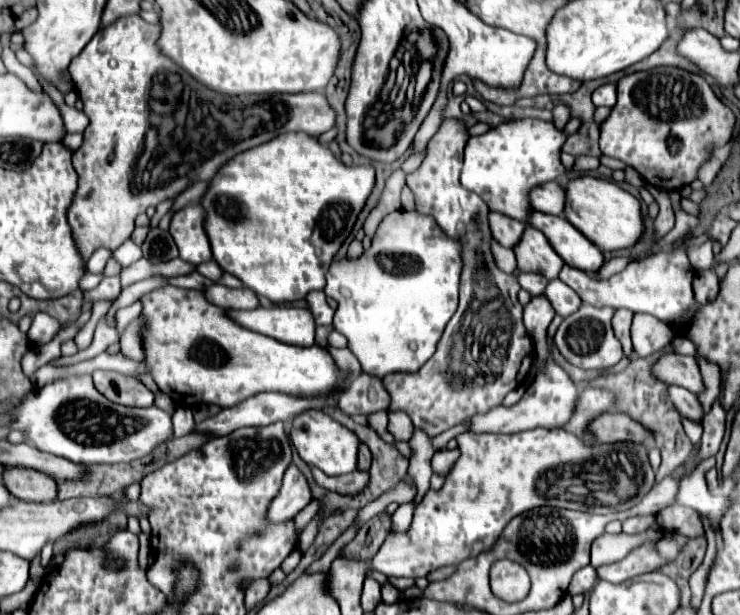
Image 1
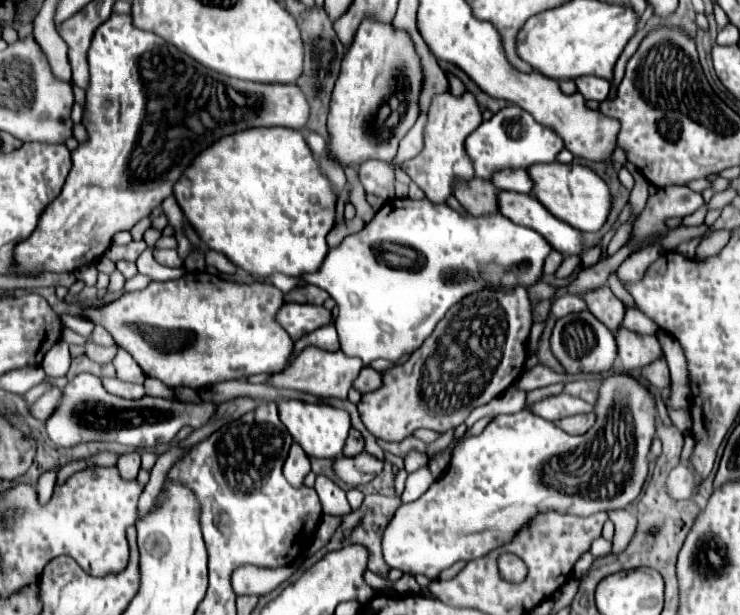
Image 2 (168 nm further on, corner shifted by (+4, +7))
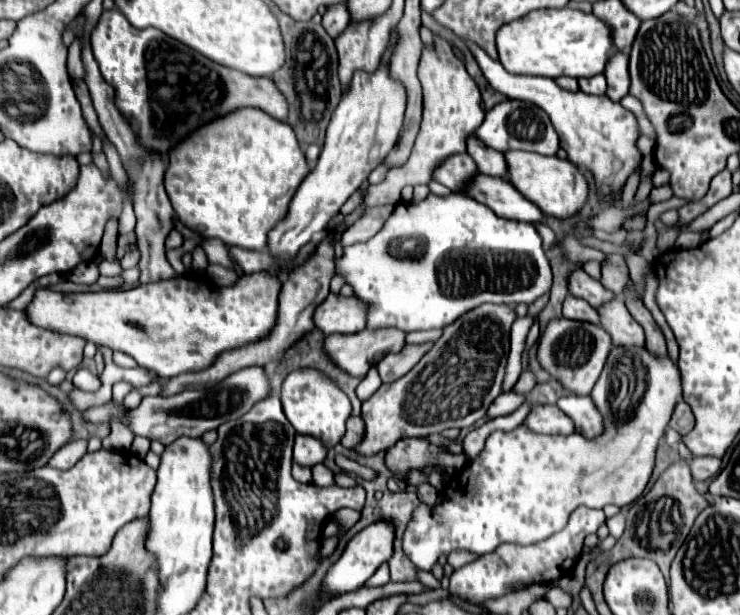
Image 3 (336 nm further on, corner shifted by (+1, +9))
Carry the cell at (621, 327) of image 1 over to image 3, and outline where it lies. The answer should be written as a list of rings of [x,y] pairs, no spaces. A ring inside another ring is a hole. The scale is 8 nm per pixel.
[[[581,268],[573,270],[569,276],[567,276],[567,286],[569,286],[569,294],[571,296],[577,296],[577,298],[583,298],[585,302],[589,302],[593,308],[599,308],[601,304],[613,300],[615,296],[605,290],[601,286],[601,282],[593,280],[591,276],[587,276]]]

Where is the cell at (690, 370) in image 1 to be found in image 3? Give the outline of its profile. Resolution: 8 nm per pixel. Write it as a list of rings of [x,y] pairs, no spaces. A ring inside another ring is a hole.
[[[621,298],[613,300],[613,302],[605,302],[605,306],[601,306],[599,318],[601,318],[601,328],[611,336],[615,346],[643,346],[645,344],[645,334],[641,330],[641,326],[633,320],[633,316],[629,314],[625,302]]]

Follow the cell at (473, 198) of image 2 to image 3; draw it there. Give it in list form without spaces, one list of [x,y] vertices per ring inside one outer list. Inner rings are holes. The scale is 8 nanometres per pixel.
[[[453,154],[453,158],[447,158],[437,170],[433,170],[433,180],[445,184],[451,192],[461,192],[475,172],[477,166],[469,154]]]

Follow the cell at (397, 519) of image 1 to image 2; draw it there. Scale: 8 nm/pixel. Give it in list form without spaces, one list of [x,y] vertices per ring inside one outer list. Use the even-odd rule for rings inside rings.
[[[424,466],[424,468],[420,468],[420,470],[412,472],[412,474],[408,474],[408,478],[406,478],[406,490],[402,494],[402,502],[406,504],[406,502],[418,500],[428,490],[428,486],[432,482],[434,482],[434,478],[428,472],[428,466]]]

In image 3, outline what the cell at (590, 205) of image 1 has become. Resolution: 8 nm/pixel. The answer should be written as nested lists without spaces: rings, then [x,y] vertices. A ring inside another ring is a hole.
[[[507,150],[505,162],[509,162],[509,182],[513,182],[513,186],[517,186],[517,190],[525,198],[529,198],[543,214],[555,218],[569,218],[583,208],[589,186],[581,170],[569,160],[561,160],[557,156],[543,156],[537,152]]]

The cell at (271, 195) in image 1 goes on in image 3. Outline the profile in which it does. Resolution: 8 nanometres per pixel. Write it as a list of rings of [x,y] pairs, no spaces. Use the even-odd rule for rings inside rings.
[[[237,110],[229,118],[217,118],[217,122],[201,126],[181,146],[173,146],[163,182],[173,210],[185,228],[203,238],[219,238],[229,246],[263,250],[267,232],[287,214],[287,206],[307,174],[309,166],[289,124],[277,122],[269,114],[261,114],[261,110]]]

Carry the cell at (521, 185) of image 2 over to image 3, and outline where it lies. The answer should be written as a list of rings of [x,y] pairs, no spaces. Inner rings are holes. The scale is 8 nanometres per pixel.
[[[475,134],[469,136],[467,142],[467,154],[477,162],[477,170],[481,170],[487,176],[507,176],[507,164],[501,152],[485,146],[483,142],[479,142],[479,138]]]

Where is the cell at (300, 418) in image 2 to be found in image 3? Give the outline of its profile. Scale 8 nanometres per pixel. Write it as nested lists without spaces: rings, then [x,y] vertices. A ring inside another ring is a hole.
[[[295,370],[289,374],[281,384],[281,402],[287,420],[299,434],[317,436],[327,448],[333,448],[343,438],[345,422],[351,416],[351,402],[347,394],[319,370]]]

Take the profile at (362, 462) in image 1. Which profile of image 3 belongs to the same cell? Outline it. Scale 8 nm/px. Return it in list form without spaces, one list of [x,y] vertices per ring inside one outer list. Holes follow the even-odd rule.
[[[351,416],[349,422],[347,422],[345,436],[341,438],[341,444],[343,444],[345,448],[353,448],[353,446],[357,446],[357,444],[361,442],[363,434],[365,434],[365,424],[363,424],[361,416]]]

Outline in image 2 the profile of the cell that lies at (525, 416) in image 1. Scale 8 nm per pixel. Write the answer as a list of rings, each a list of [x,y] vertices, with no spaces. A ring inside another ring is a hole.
[[[566,392],[558,394],[558,396],[548,396],[544,400],[538,400],[534,404],[528,406],[528,410],[536,416],[542,416],[546,420],[562,420],[564,416],[574,416],[574,414],[584,414],[594,410],[590,404],[586,404],[584,400],[578,400]]]

